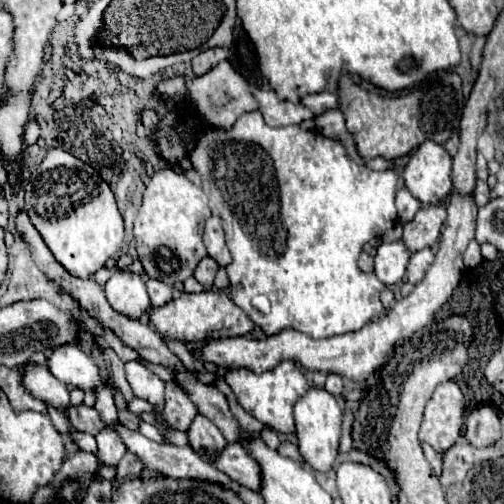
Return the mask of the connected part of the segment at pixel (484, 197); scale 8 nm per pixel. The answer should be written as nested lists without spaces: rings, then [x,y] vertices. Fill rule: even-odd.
[[[477,180],[475,190],[473,190],[473,196],[475,196],[475,204],[477,204],[477,206],[487,204],[487,202],[489,202],[489,186],[487,186],[487,182]]]

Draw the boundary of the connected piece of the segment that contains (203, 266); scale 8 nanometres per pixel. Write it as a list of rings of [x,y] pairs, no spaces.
[[[205,256],[205,258],[199,262],[199,266],[195,268],[195,278],[199,280],[199,284],[203,284],[203,286],[209,288],[209,286],[213,286],[213,280],[215,280],[217,270],[219,270],[219,264],[217,264],[213,258]]]

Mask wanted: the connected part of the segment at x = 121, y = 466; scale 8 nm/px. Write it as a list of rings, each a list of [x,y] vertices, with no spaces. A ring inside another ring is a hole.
[[[127,452],[123,458],[121,458],[121,462],[117,464],[117,474],[115,474],[115,478],[113,478],[113,482],[121,482],[123,478],[131,478],[131,476],[137,476],[139,472],[143,470],[143,462],[135,456],[135,454],[131,454],[131,452]]]

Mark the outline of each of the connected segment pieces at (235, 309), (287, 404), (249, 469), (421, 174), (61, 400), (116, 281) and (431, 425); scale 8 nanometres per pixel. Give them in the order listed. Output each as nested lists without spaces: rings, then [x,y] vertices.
[[[207,290],[207,292],[183,292],[177,300],[167,302],[161,308],[155,308],[151,312],[151,326],[167,336],[177,338],[181,342],[201,342],[207,336],[209,338],[229,338],[229,336],[245,336],[253,330],[253,322],[249,316],[241,310],[241,324],[239,324],[239,306],[219,290]]]
[[[285,360],[275,370],[269,370],[263,374],[255,374],[245,368],[229,370],[225,374],[225,380],[233,388],[239,404],[251,416],[255,416],[259,422],[273,422],[273,430],[277,430],[277,432],[285,432],[285,434],[295,432],[293,406],[295,406],[295,400],[299,400],[299,396],[303,396],[303,392],[307,392],[309,384],[293,360]]]
[[[239,442],[227,444],[221,452],[201,450],[199,456],[215,468],[219,468],[221,472],[225,472],[237,484],[243,484],[245,488],[251,488],[255,492],[261,488],[259,464],[249,456],[249,452]]]
[[[423,142],[403,170],[405,188],[423,204],[437,204],[451,194],[451,156],[437,142]]]
[[[33,362],[25,364],[27,372],[23,374],[23,384],[27,386],[27,390],[43,402],[53,404],[57,410],[61,410],[65,414],[65,408],[71,404],[69,402],[69,392],[65,388],[63,382],[59,382],[47,366],[39,366]]]
[[[115,272],[105,284],[105,294],[111,308],[129,318],[139,318],[151,304],[145,282],[133,272]]]
[[[455,382],[439,384],[424,408],[419,438],[429,442],[435,452],[447,452],[461,434],[465,416],[463,394]]]

